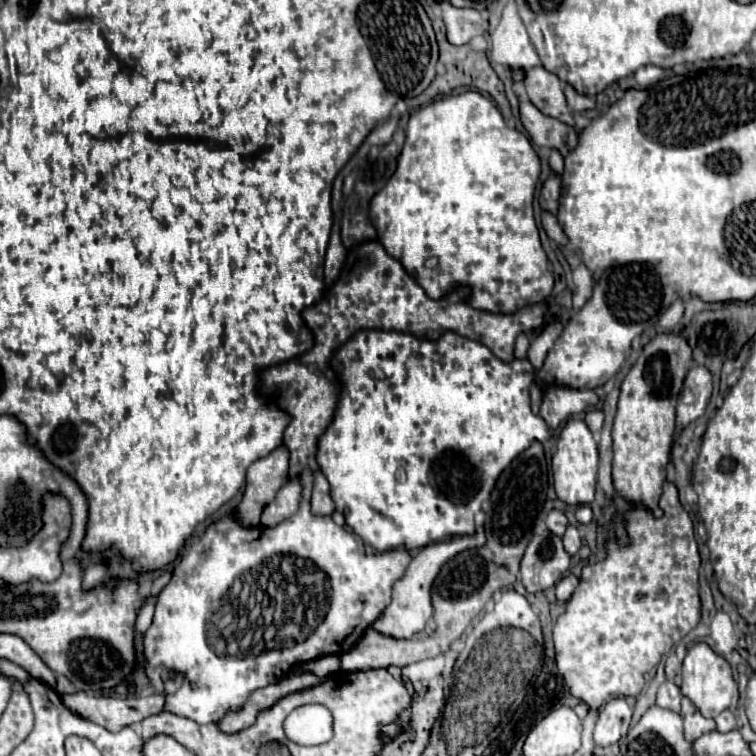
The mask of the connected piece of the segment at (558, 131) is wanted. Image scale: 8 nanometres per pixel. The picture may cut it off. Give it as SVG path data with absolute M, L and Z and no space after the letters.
M529 100L519 102L519 112L521 112L521 122L529 132L533 144L559 148L561 154L567 154L571 148L577 146L577 134L571 126L551 116L545 116Z

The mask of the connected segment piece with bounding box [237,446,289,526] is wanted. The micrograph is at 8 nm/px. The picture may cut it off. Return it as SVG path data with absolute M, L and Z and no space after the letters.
M279 446L269 456L253 462L247 470L247 488L239 510L239 522L243 526L259 526L261 510L273 502L277 490L289 480L289 450Z

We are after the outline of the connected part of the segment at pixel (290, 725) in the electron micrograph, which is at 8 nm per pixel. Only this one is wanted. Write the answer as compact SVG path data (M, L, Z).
M304 705L287 716L283 730L287 740L295 744L317 746L333 736L333 718L323 705Z

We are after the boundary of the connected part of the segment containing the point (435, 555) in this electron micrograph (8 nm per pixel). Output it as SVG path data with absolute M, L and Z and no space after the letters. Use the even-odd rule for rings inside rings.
M477 528L477 532L473 536L457 536L457 538L449 540L449 542L453 542L453 544L429 544L411 560L411 564L407 566L405 574L393 584L391 604L381 612L381 618L377 618L377 622L373 622L373 626L369 626L369 628L377 630L377 632L381 632L385 636L399 638L399 640L411 638L413 634L417 634L417 632L421 632L425 628L425 622L433 614L429 590L431 590L431 584L433 584L435 576L439 574L439 568L449 558L459 554L461 550L467 550L467 548L473 548L473 546L483 546L485 544L485 534L483 534L483 528Z

